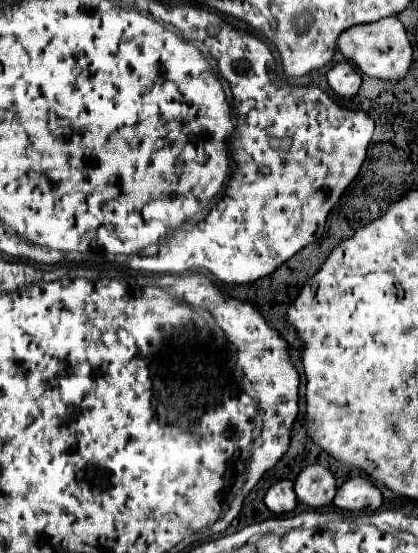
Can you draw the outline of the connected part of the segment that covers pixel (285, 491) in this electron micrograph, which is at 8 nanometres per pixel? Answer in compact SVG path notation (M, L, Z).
M279 480L275 482L267 494L265 494L265 506L273 512L273 514L287 514L293 512L297 506L297 498L293 492L293 482L291 480Z

